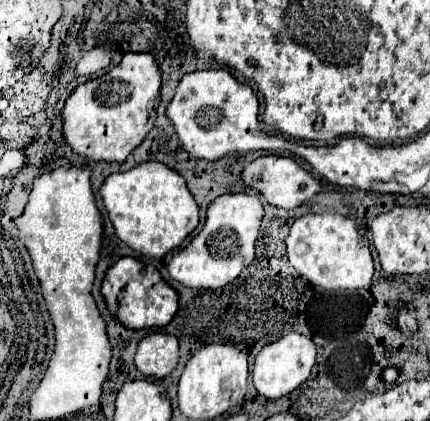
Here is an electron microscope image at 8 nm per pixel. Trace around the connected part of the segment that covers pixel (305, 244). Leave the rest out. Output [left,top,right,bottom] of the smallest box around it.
[286,213,374,289]

